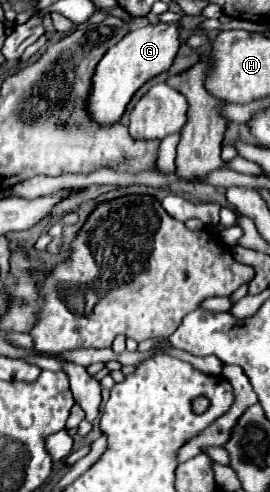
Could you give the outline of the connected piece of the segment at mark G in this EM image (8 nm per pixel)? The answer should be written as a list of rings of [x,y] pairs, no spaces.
[[[157,23],[157,25],[145,25],[141,29],[133,29],[129,35],[125,35],[117,45],[113,45],[105,57],[99,61],[97,71],[93,75],[93,89],[89,95],[87,111],[93,121],[99,125],[111,125],[121,119],[121,115],[127,109],[127,103],[135,95],[135,91],[149,81],[151,77],[165,73],[179,51],[179,27]]]

